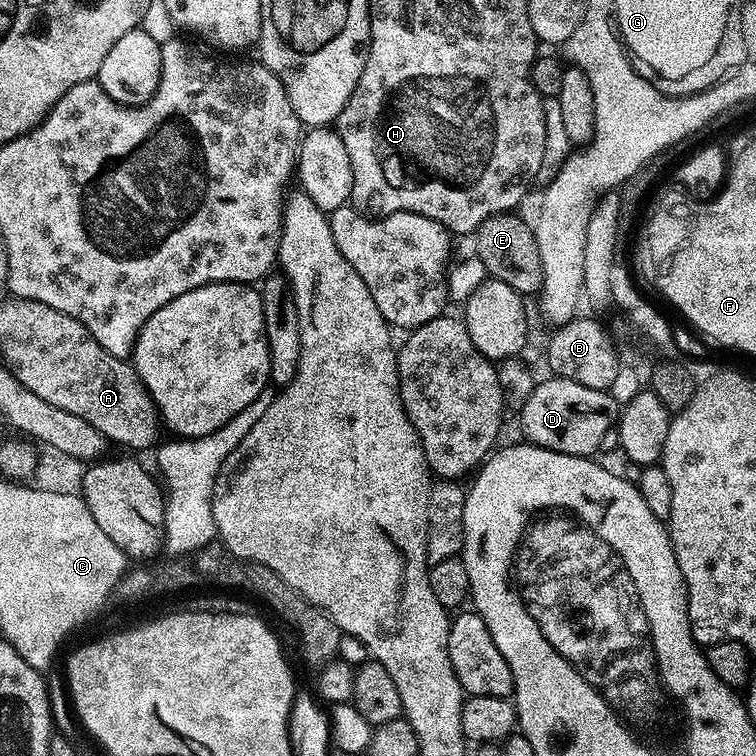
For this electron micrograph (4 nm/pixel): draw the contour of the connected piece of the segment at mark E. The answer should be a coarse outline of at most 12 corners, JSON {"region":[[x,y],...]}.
{"region":[[516,214],[478,226],[485,273],[521,294],[544,286],[531,223]]}

